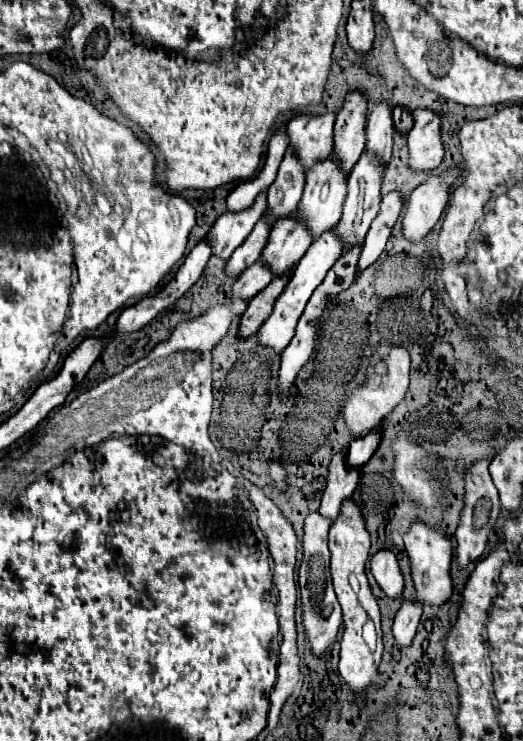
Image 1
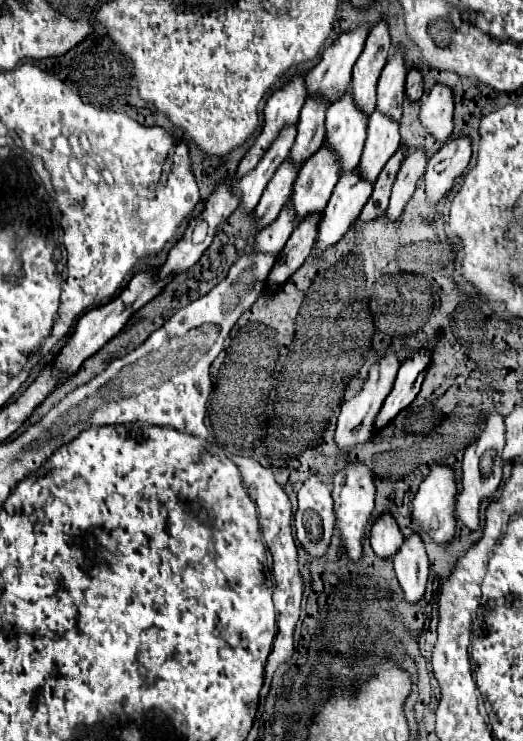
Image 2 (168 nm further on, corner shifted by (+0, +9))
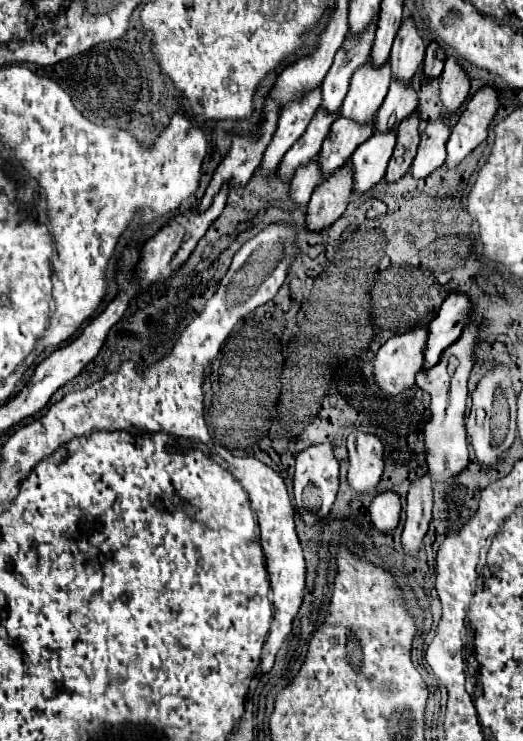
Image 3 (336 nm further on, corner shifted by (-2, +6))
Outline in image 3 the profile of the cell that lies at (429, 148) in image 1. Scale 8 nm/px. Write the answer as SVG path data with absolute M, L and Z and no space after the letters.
M447 57L445 69L441 73L441 101L447 109L445 117L449 117L451 111L457 111L461 107L461 103L469 95L469 89L471 89L471 79L467 71L459 65L455 57Z

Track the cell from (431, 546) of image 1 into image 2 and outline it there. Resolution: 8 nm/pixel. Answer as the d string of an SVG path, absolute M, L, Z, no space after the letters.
M437 466L421 482L415 494L411 516L435 544L449 544L455 536L455 474Z

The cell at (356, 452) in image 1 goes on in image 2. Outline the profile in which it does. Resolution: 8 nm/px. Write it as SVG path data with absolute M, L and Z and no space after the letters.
M425 350L415 352L411 358L407 358L407 362L401 364L395 386L389 392L389 396L385 398L383 408L375 418L373 430L385 428L401 410L405 410L415 400L427 366L429 366L429 352L425 352Z

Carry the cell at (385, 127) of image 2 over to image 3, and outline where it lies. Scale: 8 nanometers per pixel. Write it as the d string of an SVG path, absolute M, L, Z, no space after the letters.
M391 83L387 99L383 107L377 111L377 131L397 129L399 123L409 117L417 107L417 93L415 89L403 87L403 83Z

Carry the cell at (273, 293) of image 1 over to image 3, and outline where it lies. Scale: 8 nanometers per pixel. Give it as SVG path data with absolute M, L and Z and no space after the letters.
M351 163L339 171L339 175L331 175L327 183L319 183L309 201L307 225L313 231L329 227L335 219L341 217L347 203L351 201Z

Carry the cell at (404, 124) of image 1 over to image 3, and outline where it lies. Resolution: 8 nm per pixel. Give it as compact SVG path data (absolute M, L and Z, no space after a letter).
M431 41L425 53L425 61L423 61L425 77L439 77L443 71L443 63L445 63L445 51L439 47L437 41Z

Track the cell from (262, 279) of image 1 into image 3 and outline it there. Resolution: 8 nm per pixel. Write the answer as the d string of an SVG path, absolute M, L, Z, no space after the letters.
M315 157L305 163L299 165L299 171L295 173L293 181L291 181L291 197L293 201L303 207L309 203L309 197L313 193L313 189L319 185L319 165L315 163Z

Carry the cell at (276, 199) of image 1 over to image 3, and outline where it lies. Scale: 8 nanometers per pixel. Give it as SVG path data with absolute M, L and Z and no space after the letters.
M377 19L367 29L367 35L363 35L363 39L359 39L359 43L355 43L355 47L351 47L351 51L343 51L343 47L347 47L347 41L337 51L335 61L321 83L321 89L323 89L323 103L321 105L329 113L339 111L339 107L347 95L351 75L355 73L357 67L361 67L369 61L371 43L375 39L375 27L377 27Z

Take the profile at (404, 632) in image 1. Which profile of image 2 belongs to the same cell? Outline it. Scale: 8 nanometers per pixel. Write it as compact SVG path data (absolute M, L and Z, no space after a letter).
M413 534L405 540L401 550L393 558L395 574L405 594L405 600L415 604L423 598L429 574L429 560L425 554L425 546L419 534Z

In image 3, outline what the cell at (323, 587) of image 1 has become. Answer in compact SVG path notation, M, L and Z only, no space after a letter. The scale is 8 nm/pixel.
M331 443L311 445L295 457L293 497L295 497L295 503L297 503L299 517L305 523L309 523L309 525L319 523L331 511L331 505L335 501L335 495L337 495L337 487L339 487L339 463L333 455Z

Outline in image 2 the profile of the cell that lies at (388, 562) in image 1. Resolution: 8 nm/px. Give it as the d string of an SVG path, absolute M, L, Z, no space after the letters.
M387 512L371 526L371 548L379 558L393 558L403 542L397 522Z

